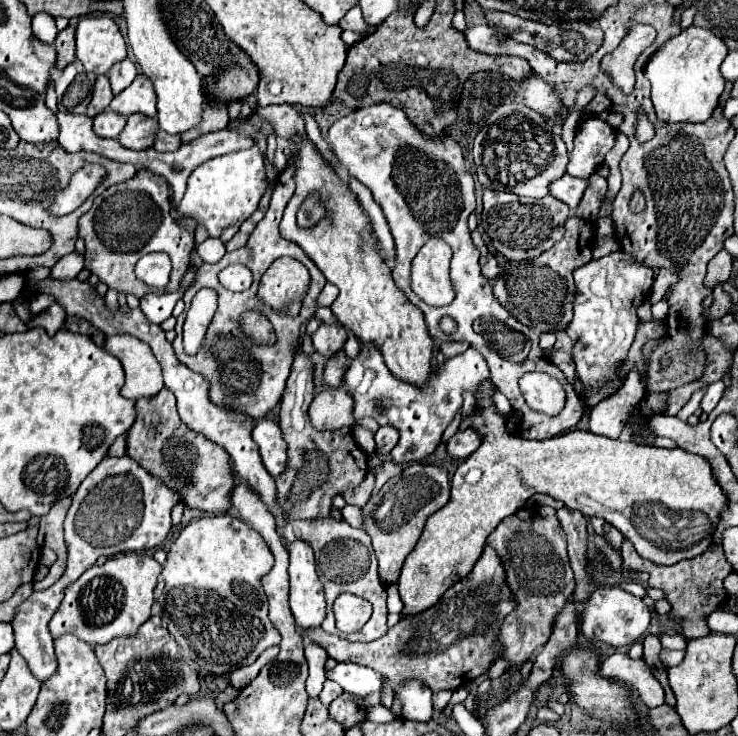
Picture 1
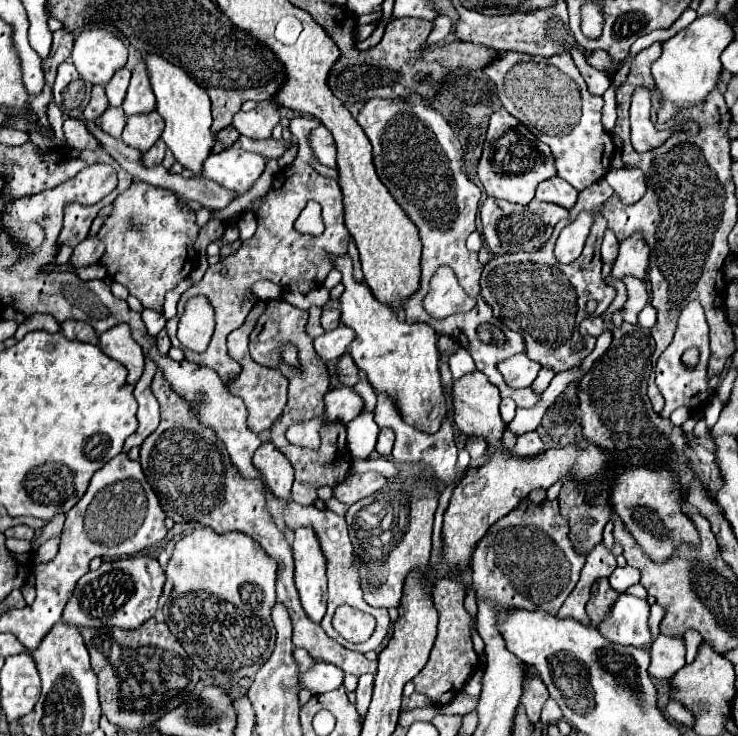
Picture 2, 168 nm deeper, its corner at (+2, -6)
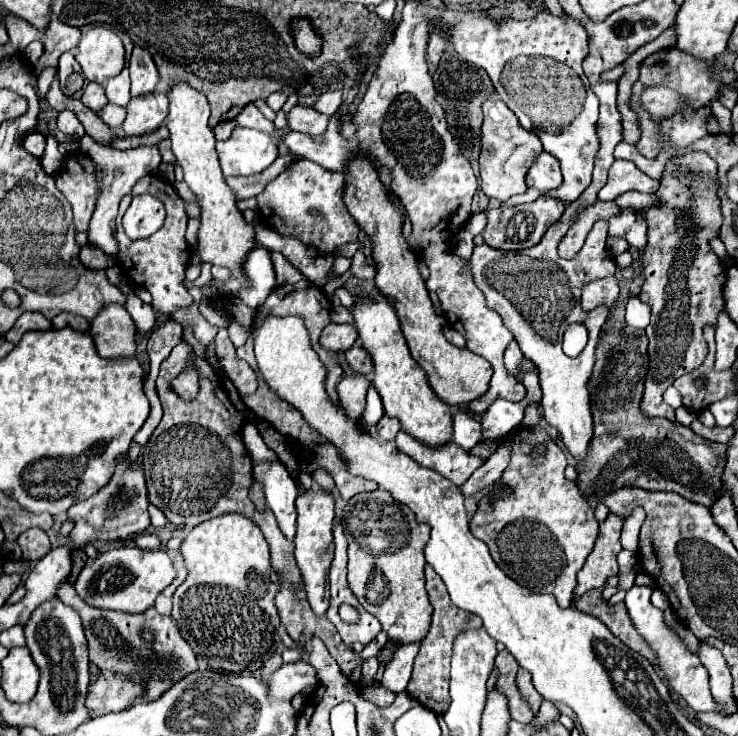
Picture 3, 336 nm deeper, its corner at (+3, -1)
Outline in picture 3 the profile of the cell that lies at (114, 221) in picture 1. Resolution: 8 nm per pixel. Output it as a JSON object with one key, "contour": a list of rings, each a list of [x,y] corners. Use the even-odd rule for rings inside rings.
{"contour":[[[152,174],[140,178],[140,180],[136,182],[132,194],[126,196],[126,198],[122,198],[122,202],[120,202],[120,214],[118,214],[118,218],[116,218],[116,238],[118,238],[118,244],[120,244],[120,268],[124,270],[124,274],[126,274],[128,280],[130,280],[130,276],[132,276],[138,286],[144,286],[144,288],[152,294],[152,298],[154,298],[152,306],[154,306],[156,310],[164,312],[164,314],[172,314],[172,312],[176,312],[176,310],[180,310],[180,308],[188,308],[188,306],[192,306],[192,302],[194,302],[192,296],[188,294],[188,290],[182,286],[186,262],[190,260],[188,244],[186,244],[186,240],[184,240],[186,222],[188,222],[188,216],[186,216],[186,212],[184,212],[184,202],[182,202],[182,198],[176,194],[174,186],[172,186],[170,182],[166,182],[164,178],[152,176]],[[144,192],[148,192],[148,194],[152,194],[152,196],[156,196],[158,200],[164,202],[164,206],[166,206],[166,220],[164,220],[164,226],[162,226],[154,236],[144,238],[144,240],[130,240],[130,238],[124,234],[124,228],[122,228],[122,222],[120,222],[120,220],[122,220],[124,212],[126,212],[126,208],[130,206],[132,196],[144,194]]]}

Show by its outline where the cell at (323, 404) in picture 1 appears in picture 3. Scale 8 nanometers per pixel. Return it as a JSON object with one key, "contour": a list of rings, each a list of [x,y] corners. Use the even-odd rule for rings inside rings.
{"contour":[[[362,374],[346,376],[338,384],[338,396],[342,406],[346,406],[346,412],[350,418],[360,418],[366,406],[366,390],[370,386],[370,380]]]}

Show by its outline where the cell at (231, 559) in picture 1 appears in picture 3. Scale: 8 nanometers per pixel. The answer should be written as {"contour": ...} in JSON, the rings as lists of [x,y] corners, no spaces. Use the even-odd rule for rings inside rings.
{"contour":[[[224,514],[224,516],[218,516],[218,518],[212,518],[212,520],[206,520],[198,526],[194,526],[188,536],[184,538],[182,542],[182,548],[180,548],[182,556],[184,556],[184,566],[188,568],[188,578],[184,580],[184,584],[174,592],[174,610],[172,610],[172,618],[178,622],[178,630],[182,634],[182,638],[190,644],[190,648],[194,650],[194,654],[198,658],[204,658],[208,662],[208,666],[212,670],[218,670],[218,672],[228,672],[228,674],[254,674],[254,676],[262,676],[262,668],[264,668],[264,662],[274,654],[274,648],[276,648],[276,642],[278,642],[278,636],[276,636],[276,630],[280,626],[280,618],[278,618],[278,610],[276,610],[276,604],[274,604],[274,598],[276,598],[276,592],[278,592],[278,576],[274,572],[274,568],[270,566],[270,550],[268,550],[268,542],[264,538],[264,534],[260,532],[260,528],[250,520],[246,518],[244,514]]]}

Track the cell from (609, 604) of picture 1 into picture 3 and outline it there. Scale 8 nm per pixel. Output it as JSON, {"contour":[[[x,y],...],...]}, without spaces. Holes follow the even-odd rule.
{"contour":[[[634,584],[634,586],[628,590],[624,602],[626,602],[628,614],[630,614],[630,618],[632,618],[632,624],[636,626],[638,634],[644,636],[644,638],[648,640],[650,648],[656,652],[656,656],[658,656],[658,660],[660,660],[658,668],[660,668],[662,676],[668,680],[670,690],[676,692],[676,694],[680,694],[680,696],[688,702],[688,706],[690,706],[692,710],[696,710],[696,712],[716,712],[716,710],[714,710],[714,700],[712,700],[712,696],[710,696],[708,670],[702,666],[700,658],[694,656],[694,654],[690,654],[690,652],[686,650],[686,646],[682,644],[682,640],[680,640],[672,630],[668,630],[668,628],[664,626],[664,614],[662,614],[662,610],[654,608],[652,602],[650,602],[652,592],[654,592],[654,586],[638,586],[638,584]]]}

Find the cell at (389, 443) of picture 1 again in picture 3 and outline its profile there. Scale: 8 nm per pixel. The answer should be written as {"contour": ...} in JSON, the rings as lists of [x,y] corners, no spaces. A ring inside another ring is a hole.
{"contour":[[[384,414],[384,416],[380,418],[380,422],[376,424],[376,430],[378,430],[378,436],[380,436],[382,440],[394,440],[396,434],[400,432],[400,420],[390,418],[390,416]]]}

